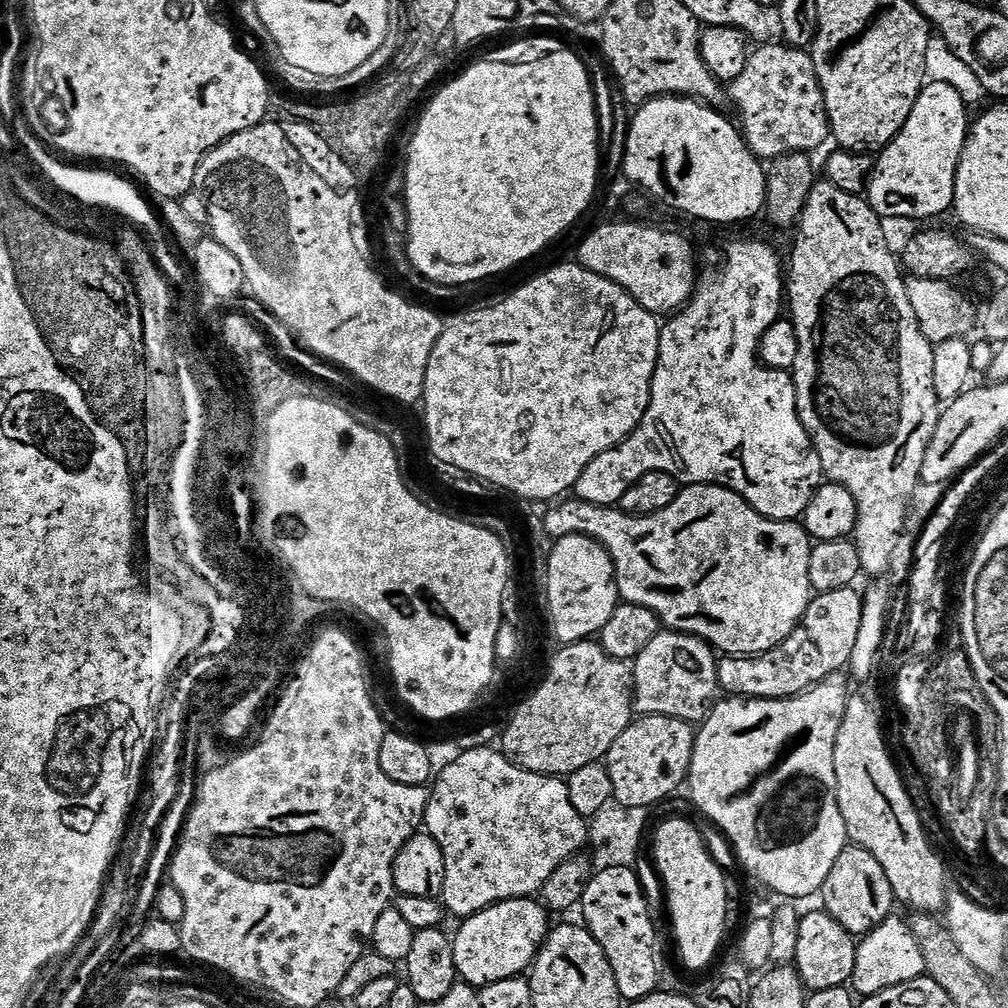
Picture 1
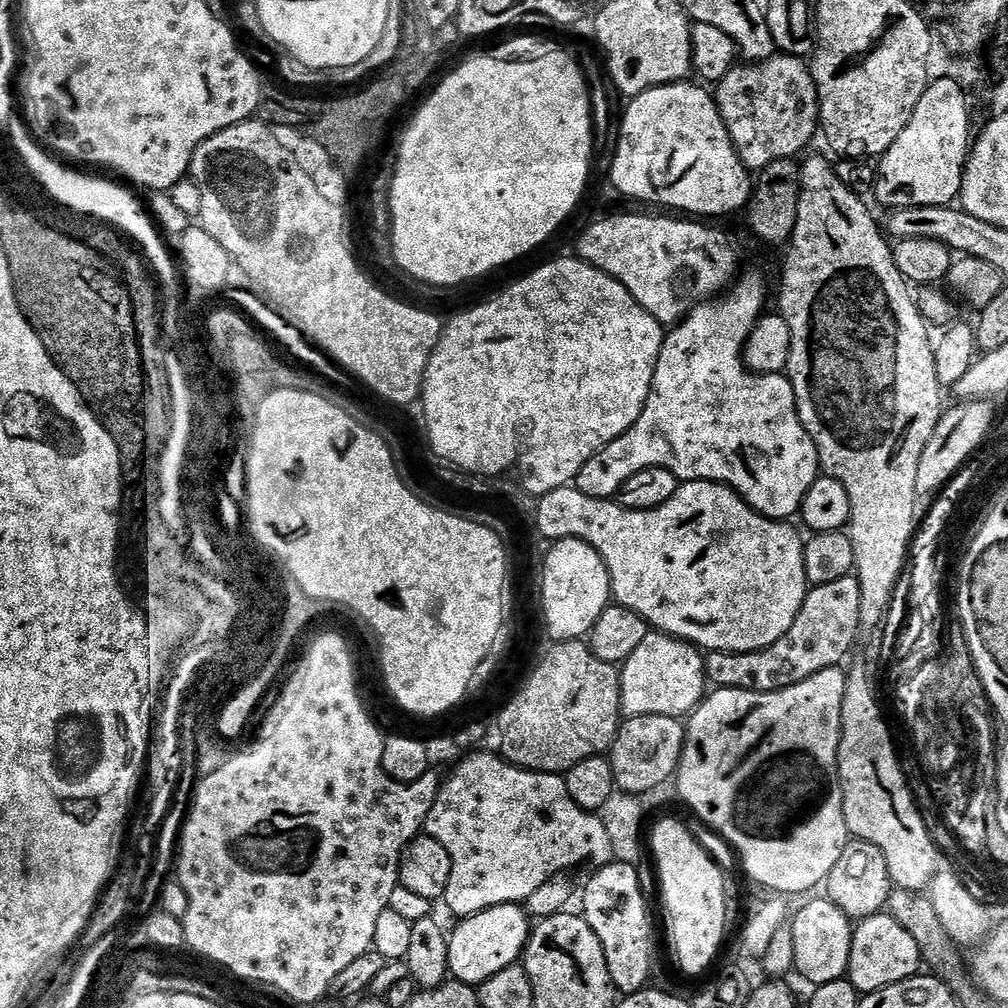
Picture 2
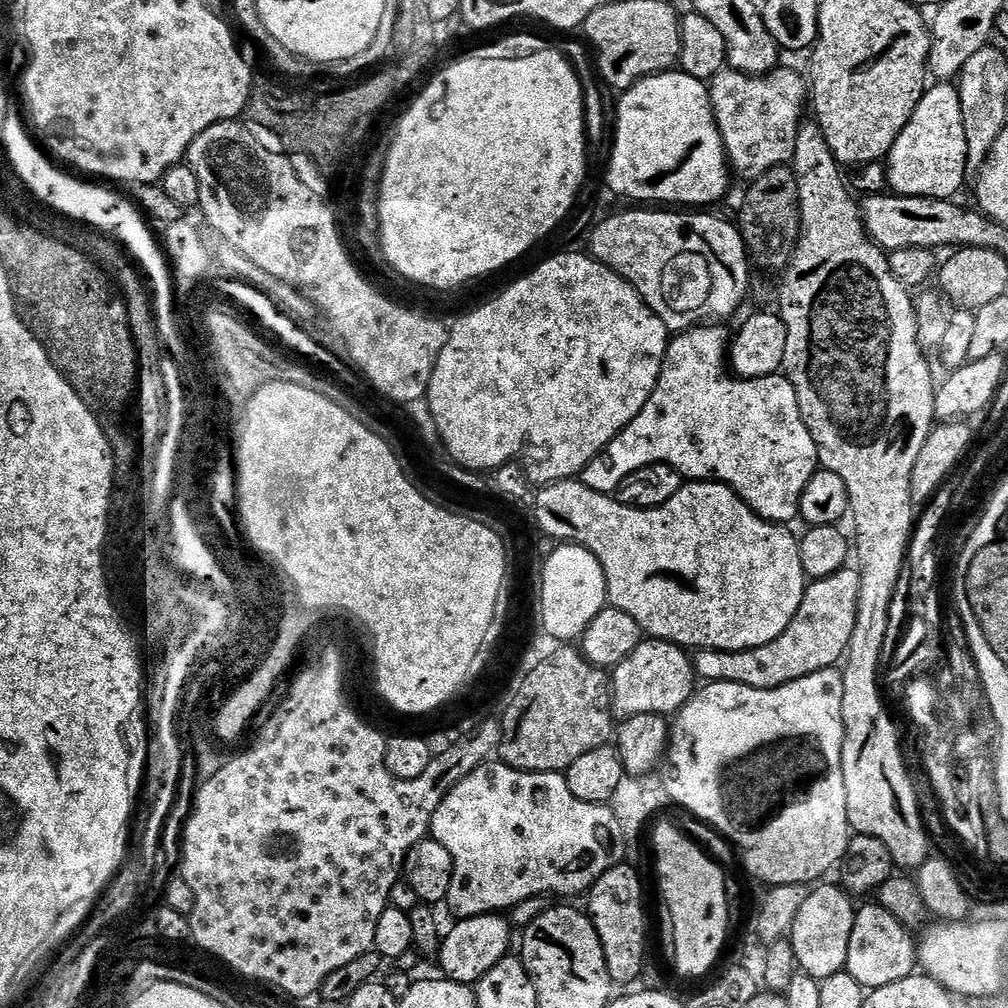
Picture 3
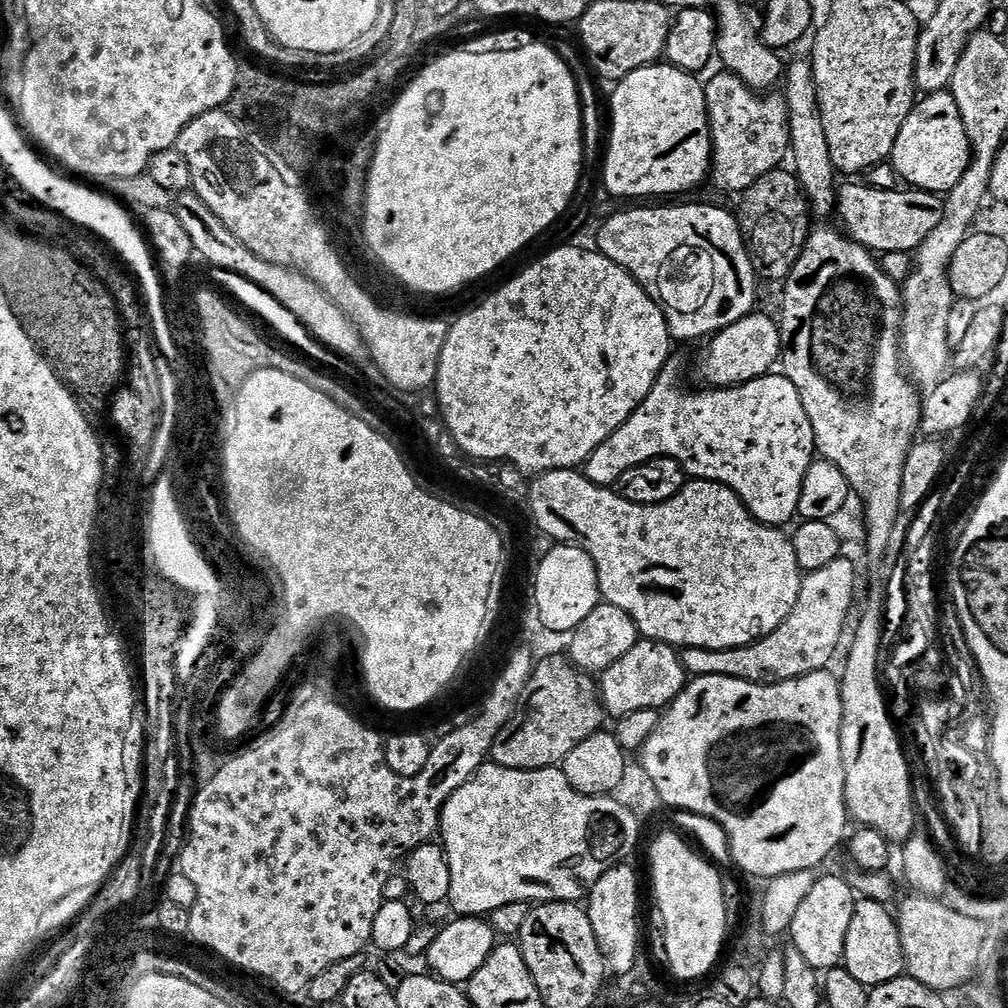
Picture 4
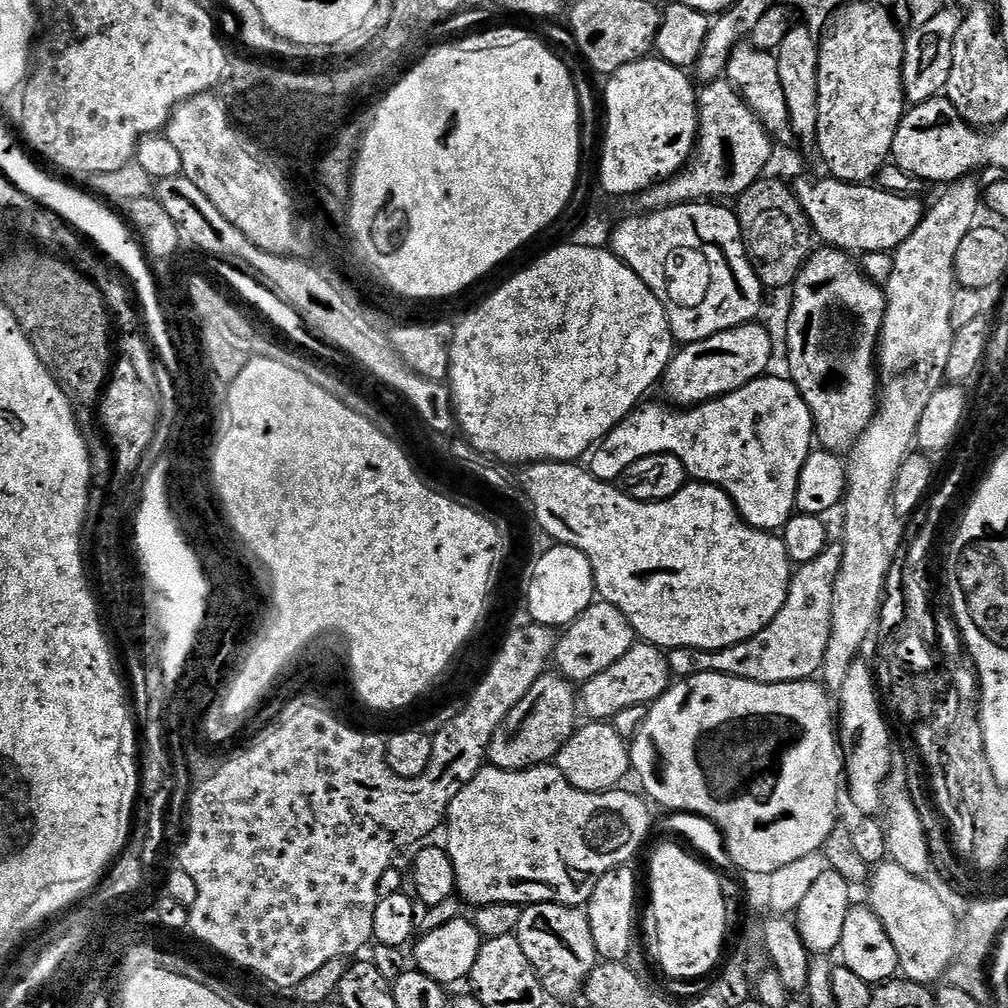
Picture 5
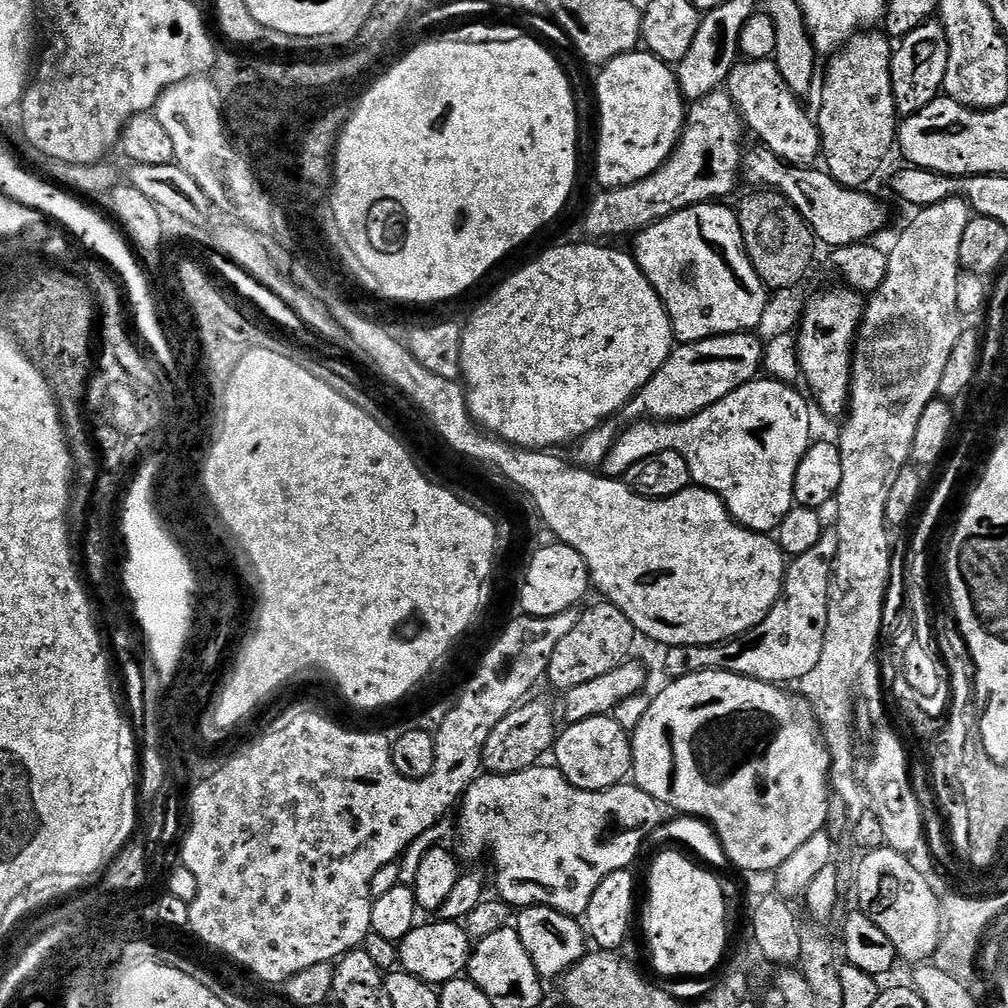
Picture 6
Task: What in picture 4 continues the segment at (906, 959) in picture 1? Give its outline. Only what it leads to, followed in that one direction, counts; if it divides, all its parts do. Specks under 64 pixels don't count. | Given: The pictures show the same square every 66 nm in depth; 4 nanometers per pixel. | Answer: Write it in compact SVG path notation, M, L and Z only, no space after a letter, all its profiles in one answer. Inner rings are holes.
M857 899L850 928L846 933L842 966L869 990L897 980L906 972L902 938L896 926L896 917L891 911L888 913L888 908L887 903L878 900Z

